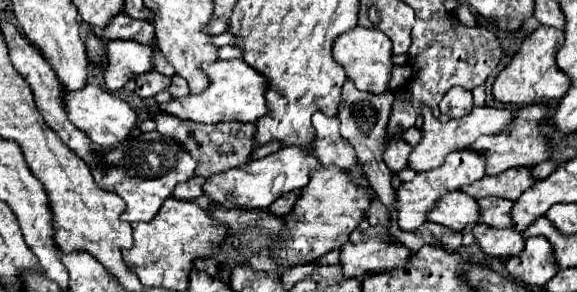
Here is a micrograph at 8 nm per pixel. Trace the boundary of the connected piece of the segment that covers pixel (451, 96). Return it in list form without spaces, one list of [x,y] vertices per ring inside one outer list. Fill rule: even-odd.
[[[452,87],[440,101],[440,111],[448,117],[464,117],[470,113],[472,107],[474,107],[472,93],[466,89],[456,89],[456,87]]]

